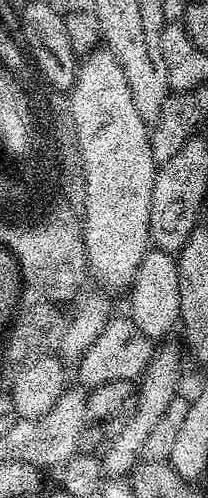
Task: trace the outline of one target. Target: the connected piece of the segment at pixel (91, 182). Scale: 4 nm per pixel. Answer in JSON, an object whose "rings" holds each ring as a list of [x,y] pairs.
{"rings":[[[105,46],[94,52],[88,52],[78,61],[75,74],[75,87],[70,89],[74,97],[74,121],[77,124],[77,142],[83,175],[88,190],[87,197],[87,242],[83,245],[87,251],[87,267],[90,275],[100,289],[108,293],[130,289],[135,281],[137,266],[145,258],[149,250],[149,214],[153,202],[153,182],[157,165],[151,149],[151,133],[148,121],[137,114],[137,106],[133,106],[133,94],[129,90],[129,82],[125,82],[123,67],[117,58]]]}

